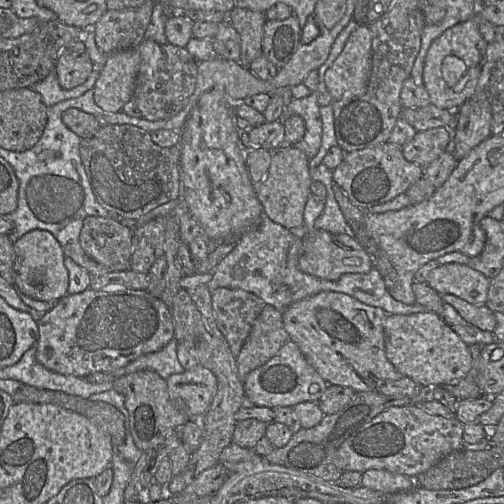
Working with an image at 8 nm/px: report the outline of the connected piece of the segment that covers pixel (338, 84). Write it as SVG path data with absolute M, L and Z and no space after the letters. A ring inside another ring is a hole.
M360 24L348 38L343 51L325 73L325 83L333 100L362 95L368 85L372 64L372 38L366 24Z

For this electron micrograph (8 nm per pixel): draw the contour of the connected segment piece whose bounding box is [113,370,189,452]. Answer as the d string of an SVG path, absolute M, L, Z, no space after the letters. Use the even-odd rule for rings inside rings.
M143 370L114 379L113 390L124 396L131 436L135 445L143 452L156 449L171 432L180 430L189 421L187 416L173 405L167 380L154 371Z

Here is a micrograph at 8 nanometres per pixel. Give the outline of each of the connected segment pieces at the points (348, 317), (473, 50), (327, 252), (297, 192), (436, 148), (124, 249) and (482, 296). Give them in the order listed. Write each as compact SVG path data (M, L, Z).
M332 291L320 292L303 300L300 300L290 305L282 313L283 324L285 330L289 335L290 341L294 342L299 347L307 362L317 371L321 378L324 379L327 384L348 387L353 389L356 393L373 391L376 382L379 380L397 380L401 377L405 377L401 375L401 373L392 365L385 354L384 322L388 315L390 314L379 307L366 305L349 295Z
M473 18L449 27L432 42L423 68L423 82L432 105L457 110L476 93L487 46Z
M314 230L303 239L303 253L299 257L298 266L306 274L336 281L347 273L368 273L373 268L373 262L351 233L332 234L325 230Z
M290 146L273 151L269 170L257 187L257 197L264 214L273 222L287 229L298 228L304 224L303 214L313 182L307 155L300 149Z
M437 127L418 131L414 138L402 145L404 157L422 168L449 150L452 142L452 130Z
M88 216L83 221L79 242L95 262L112 270L131 268L133 232L112 218Z
M448 263L431 271L427 284L440 295L452 294L469 303L484 305L490 280L468 265Z

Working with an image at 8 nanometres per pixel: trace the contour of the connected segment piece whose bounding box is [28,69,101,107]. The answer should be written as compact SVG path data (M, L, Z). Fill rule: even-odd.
M94 69L89 78L82 85L71 90L65 90L58 82L55 70L52 70L43 80L28 88L39 93L44 104L49 107L64 100L80 97L85 92L91 90L94 87L100 73L101 70Z

